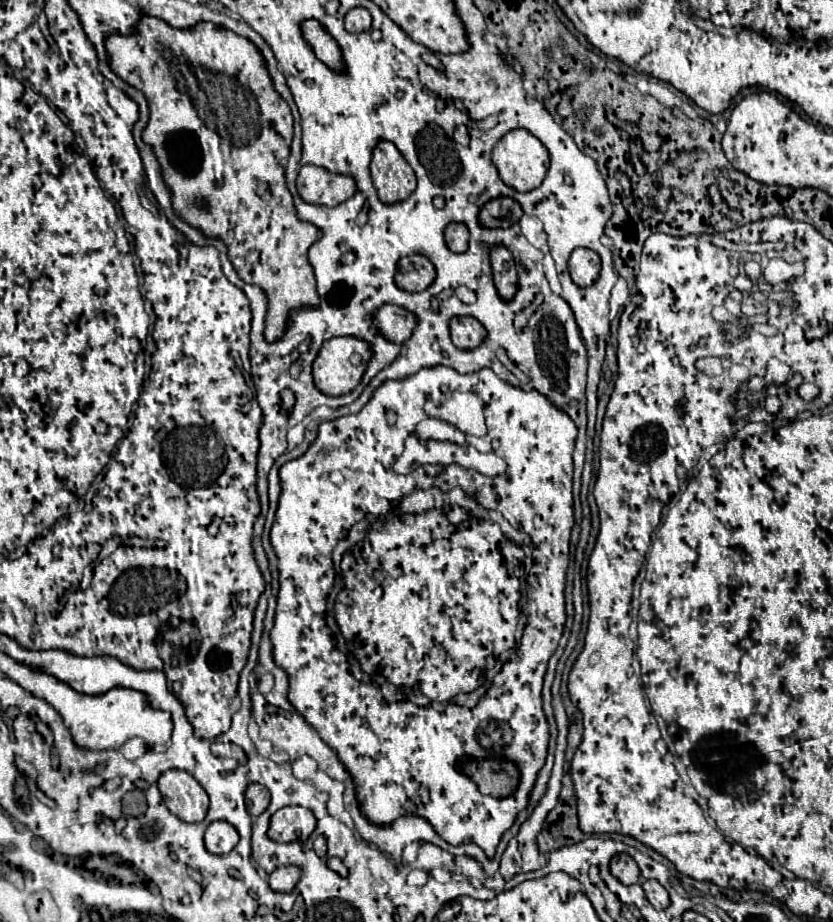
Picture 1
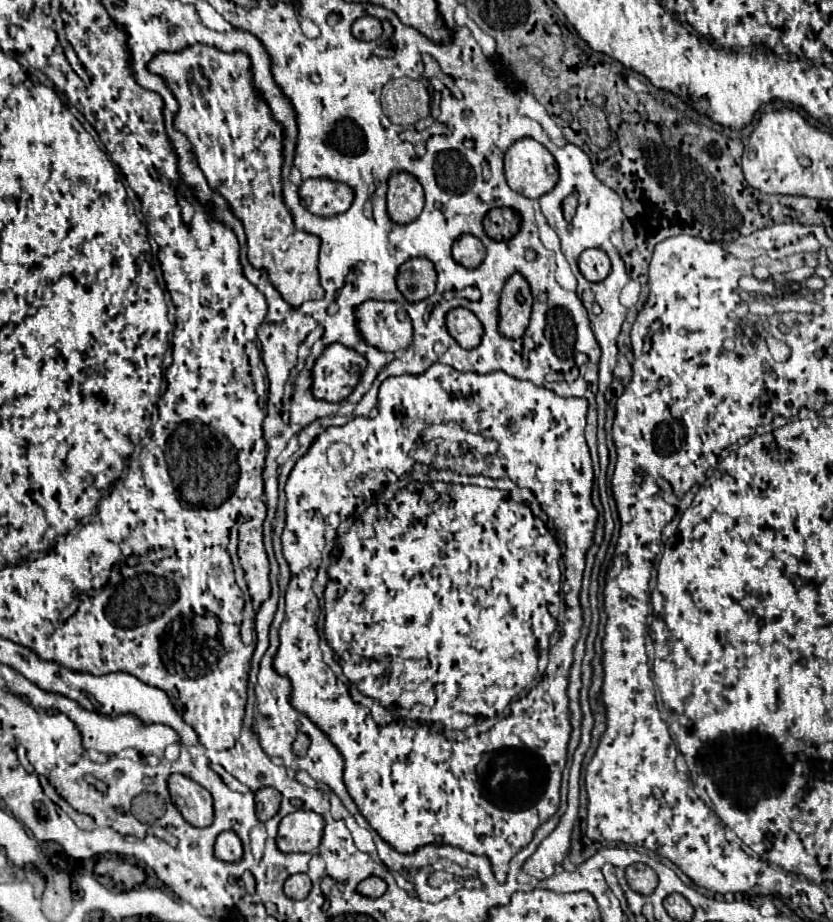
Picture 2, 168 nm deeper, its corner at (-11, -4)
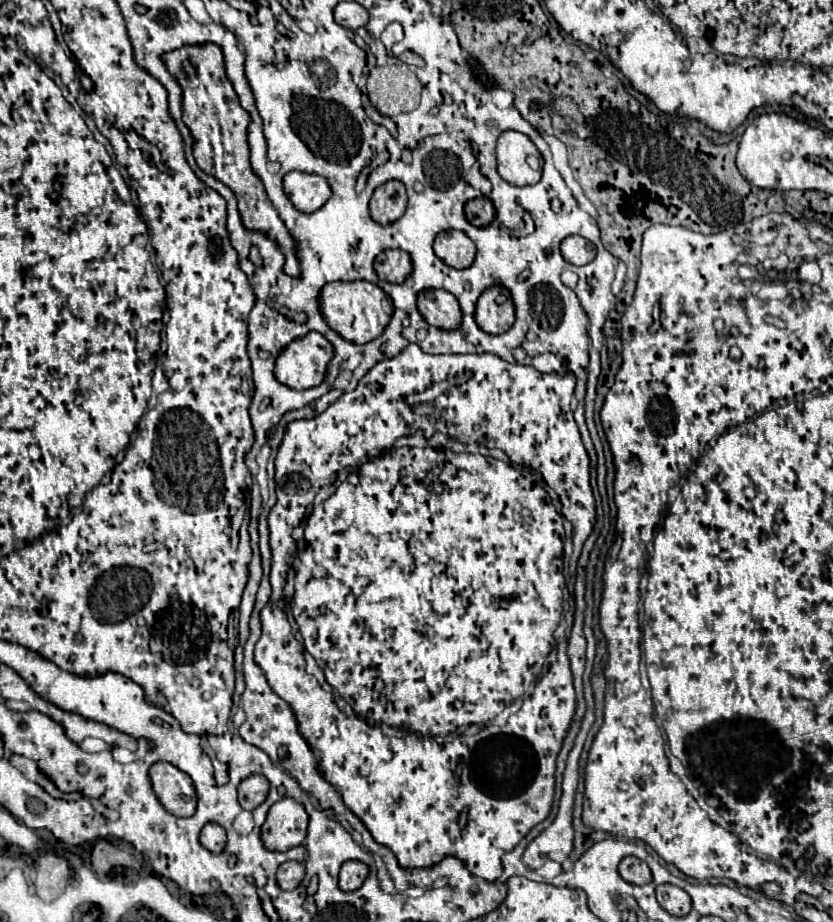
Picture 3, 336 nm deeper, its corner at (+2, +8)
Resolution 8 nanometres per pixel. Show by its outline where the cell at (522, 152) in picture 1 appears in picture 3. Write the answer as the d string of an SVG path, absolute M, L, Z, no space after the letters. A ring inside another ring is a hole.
M504 131L496 145L498 175L510 185L534 185L542 177L540 151L536 145L518 131Z

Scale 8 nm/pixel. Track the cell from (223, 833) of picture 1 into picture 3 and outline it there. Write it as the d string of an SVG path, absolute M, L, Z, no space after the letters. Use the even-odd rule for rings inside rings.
M206 823L200 833L200 843L212 853L222 853L226 845L226 831L218 823Z

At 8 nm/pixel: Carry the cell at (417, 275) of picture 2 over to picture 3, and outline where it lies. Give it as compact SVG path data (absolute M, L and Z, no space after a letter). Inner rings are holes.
M388 249L376 257L374 269L378 277L384 277L388 283L404 283L406 277L412 273L412 261L406 251Z

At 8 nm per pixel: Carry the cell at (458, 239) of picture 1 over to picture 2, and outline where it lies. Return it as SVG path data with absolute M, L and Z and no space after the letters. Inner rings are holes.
M461 235L453 243L453 259L459 265L467 267L467 269L475 269L485 259L485 247L483 247L483 243L477 237L473 237L473 235Z

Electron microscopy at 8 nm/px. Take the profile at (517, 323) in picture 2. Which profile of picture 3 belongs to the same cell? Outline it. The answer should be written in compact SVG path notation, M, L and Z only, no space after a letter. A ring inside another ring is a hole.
M496 283L488 287L476 303L476 323L492 335L506 333L514 325L514 303L510 291Z

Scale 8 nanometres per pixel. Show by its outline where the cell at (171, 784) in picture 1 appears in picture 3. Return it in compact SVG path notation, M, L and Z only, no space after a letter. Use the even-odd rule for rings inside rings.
M154 763L150 781L160 803L176 817L190 817L196 811L196 791L192 779L170 763Z

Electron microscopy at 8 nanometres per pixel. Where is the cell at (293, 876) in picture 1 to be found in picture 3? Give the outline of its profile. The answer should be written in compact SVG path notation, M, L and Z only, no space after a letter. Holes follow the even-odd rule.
M286 861L278 867L278 873L276 873L276 879L278 879L278 885L286 891L292 891L300 885L304 877L304 867L298 863L298 861Z

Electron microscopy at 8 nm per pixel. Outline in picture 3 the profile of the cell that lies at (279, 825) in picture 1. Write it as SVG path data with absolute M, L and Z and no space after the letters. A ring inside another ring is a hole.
M286 797L270 807L266 823L262 825L262 843L270 851L288 851L290 847L302 845L306 829L308 829L308 813L304 811L304 805Z

